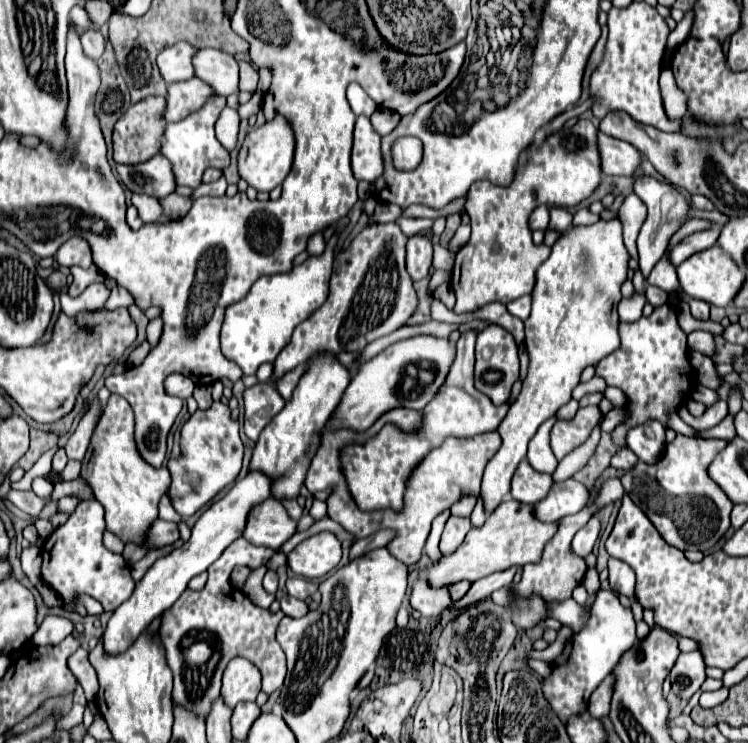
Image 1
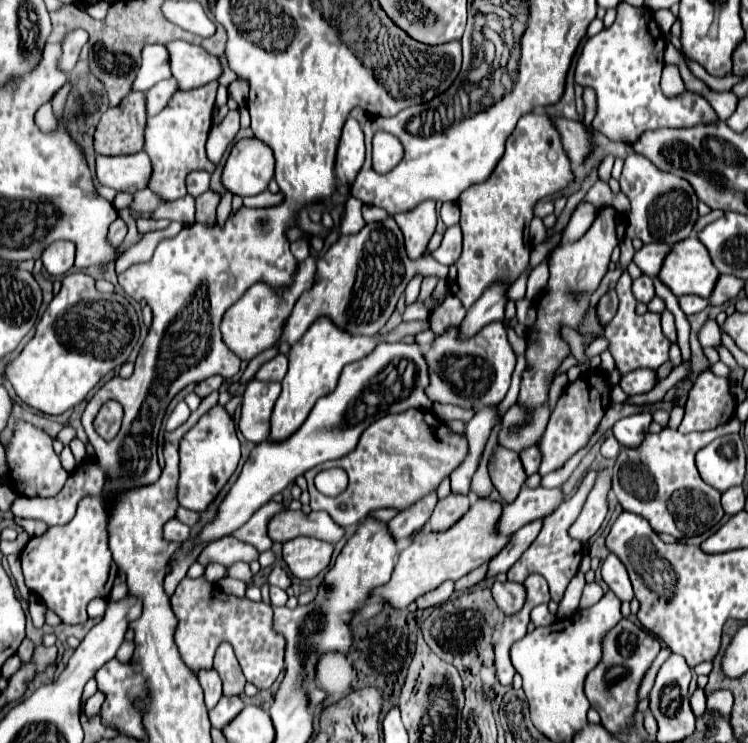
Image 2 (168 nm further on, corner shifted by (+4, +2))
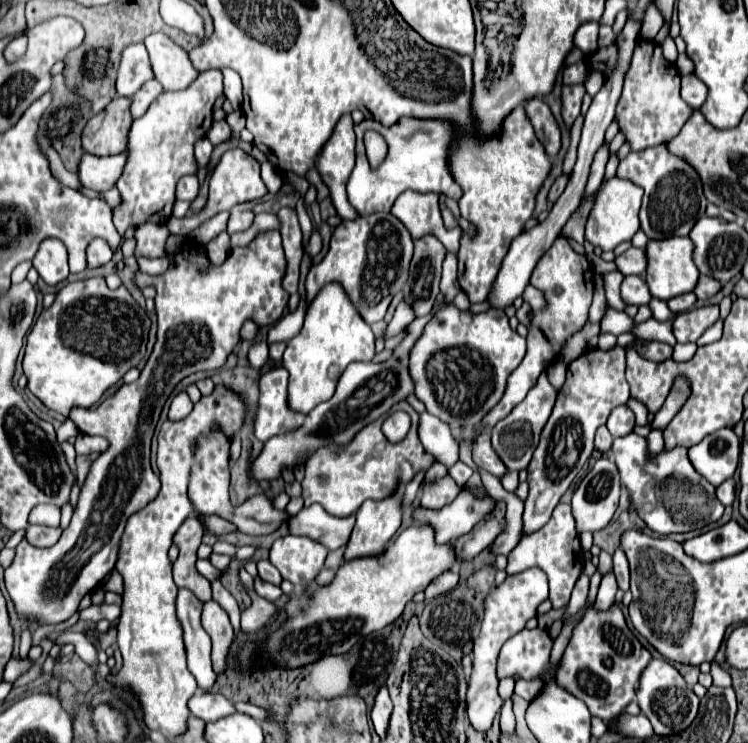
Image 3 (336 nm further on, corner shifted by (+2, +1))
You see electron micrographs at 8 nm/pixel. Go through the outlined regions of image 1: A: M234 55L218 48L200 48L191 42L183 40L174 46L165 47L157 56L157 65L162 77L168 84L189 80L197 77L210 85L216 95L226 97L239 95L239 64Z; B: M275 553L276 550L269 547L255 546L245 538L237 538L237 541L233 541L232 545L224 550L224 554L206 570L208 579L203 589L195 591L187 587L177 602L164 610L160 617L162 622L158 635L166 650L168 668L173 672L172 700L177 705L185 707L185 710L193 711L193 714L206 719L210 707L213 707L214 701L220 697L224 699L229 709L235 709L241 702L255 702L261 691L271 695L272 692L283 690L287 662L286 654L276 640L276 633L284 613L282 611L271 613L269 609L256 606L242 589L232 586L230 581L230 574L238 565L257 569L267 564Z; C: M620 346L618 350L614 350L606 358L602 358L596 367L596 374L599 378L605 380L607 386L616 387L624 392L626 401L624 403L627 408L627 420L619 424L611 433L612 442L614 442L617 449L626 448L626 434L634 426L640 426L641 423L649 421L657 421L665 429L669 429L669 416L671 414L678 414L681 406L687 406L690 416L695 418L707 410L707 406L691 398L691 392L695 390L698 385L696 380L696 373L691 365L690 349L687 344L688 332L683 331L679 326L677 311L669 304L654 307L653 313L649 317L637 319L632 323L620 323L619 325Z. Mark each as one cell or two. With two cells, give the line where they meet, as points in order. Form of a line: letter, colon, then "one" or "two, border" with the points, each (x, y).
A: two, border (201, 48), (192, 57), (194, 76)
B: two, border (262, 690), (260, 672), (246, 657), (237, 655), (223, 670), (220, 696)
C: one

